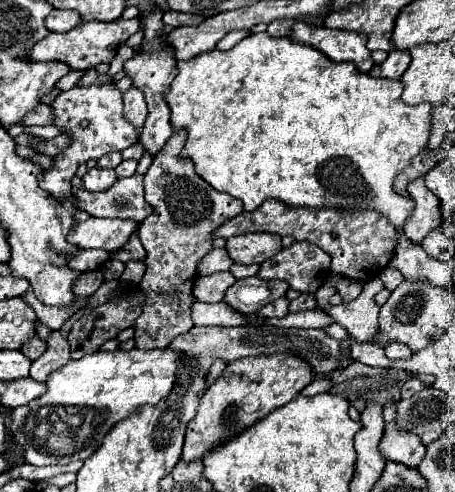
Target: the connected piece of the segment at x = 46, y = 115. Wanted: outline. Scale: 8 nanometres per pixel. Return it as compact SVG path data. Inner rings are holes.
M36 105L32 111L28 111L24 115L24 121L20 121L20 125L50 125L52 119L52 111L48 109L48 105Z

